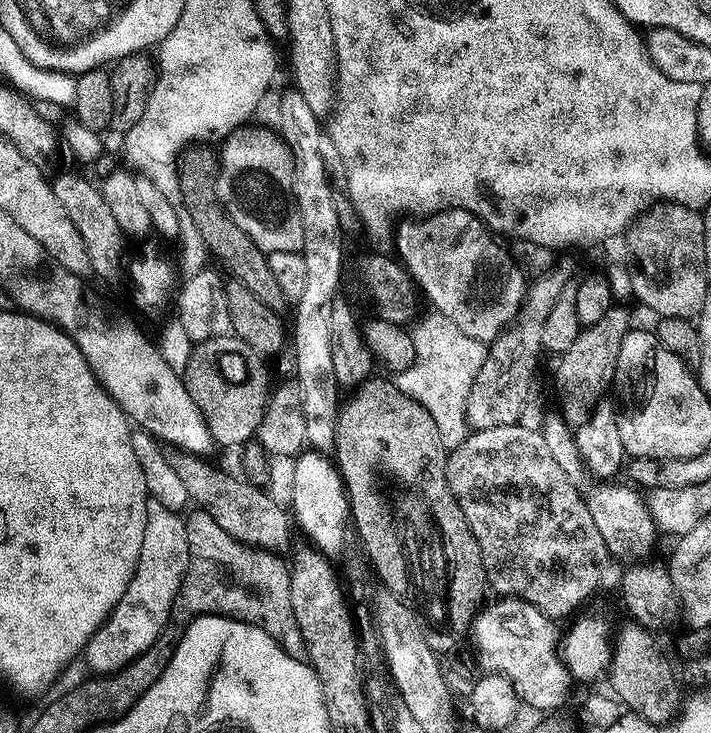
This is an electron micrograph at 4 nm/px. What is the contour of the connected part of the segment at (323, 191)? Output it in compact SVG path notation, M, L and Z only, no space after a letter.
M290 88L281 98L278 106L278 134L291 152L289 184L301 219L303 246L300 253L306 269L305 293L295 303L294 328L290 330L296 360L295 379L299 393L302 394L308 444L317 451L328 452L335 447L336 414L340 405L340 390L334 378L334 364L330 353L330 319L333 302L339 295L344 235L332 200L334 188L332 184L328 184L324 160L320 154L320 124L321 121L295 88Z

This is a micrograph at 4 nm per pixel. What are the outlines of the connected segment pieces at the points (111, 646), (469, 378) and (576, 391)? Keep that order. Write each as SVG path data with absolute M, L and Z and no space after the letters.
M149 499L146 514L146 530L142 534L142 554L138 554L138 566L122 602L114 606L108 619L84 647L82 660L100 674L124 668L139 656L158 637L165 635L172 619L172 607L190 565L193 563L188 545L188 526L181 513L172 512L162 502Z
M442 336L441 344L425 341L424 358L416 355L411 369L403 372L398 380L400 382L396 384L397 391L416 401L430 414L446 450L459 449L467 441L466 434L470 429L467 418L470 390L473 389L474 378L487 352L487 345L481 340L469 336L452 336Z
M613 306L606 310L606 314L602 314L599 323L581 331L574 346L570 346L570 350L559 357L560 365L556 368L556 392L560 395L558 412L569 426L579 426L587 421L597 404L607 397L604 395L608 387L613 387L618 356L629 331L627 310Z

